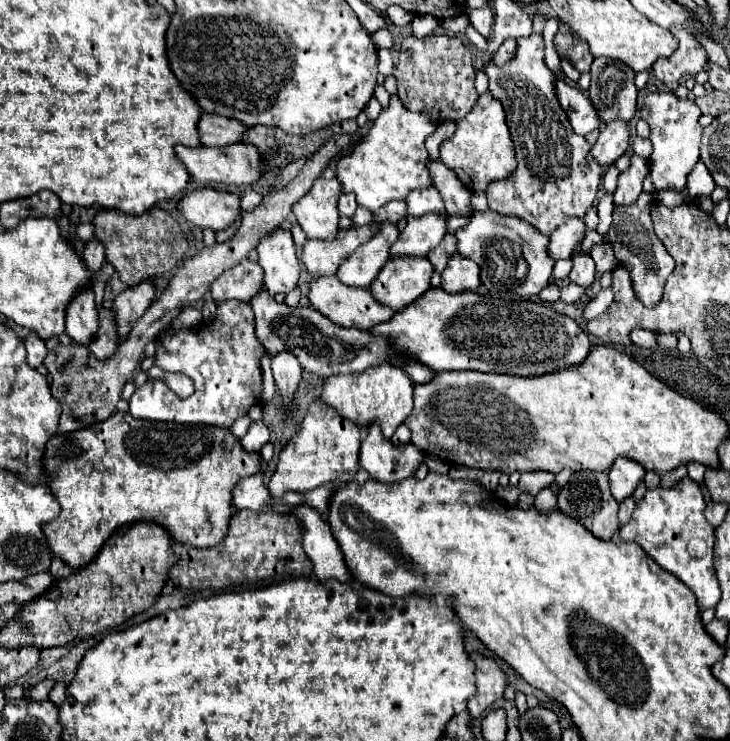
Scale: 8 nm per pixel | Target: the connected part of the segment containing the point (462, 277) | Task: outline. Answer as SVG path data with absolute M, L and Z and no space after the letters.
M454 254L444 272L442 272L442 288L446 292L470 292L480 286L480 268L476 262Z

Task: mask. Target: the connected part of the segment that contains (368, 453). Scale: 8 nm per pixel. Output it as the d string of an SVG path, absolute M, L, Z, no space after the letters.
M368 424L364 428L366 438L360 448L360 466L368 472L372 480L394 484L414 476L414 472L424 462L424 452L414 448L414 444L394 446L380 432L380 424Z

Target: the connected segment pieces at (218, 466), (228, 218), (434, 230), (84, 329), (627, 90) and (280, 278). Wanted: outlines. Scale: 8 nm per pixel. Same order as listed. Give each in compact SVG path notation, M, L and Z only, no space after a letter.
M116 412L108 420L104 420L100 424L94 424L90 428L84 428L84 430L72 432L72 434L56 434L48 442L46 452L44 452L44 468L50 472L50 490L56 496L56 500L60 502L62 512L60 512L60 516L56 520L52 520L50 524L46 524L46 528L44 528L46 540L48 540L50 548L52 548L52 552L58 558L62 558L72 568L82 568L82 566L90 564L90 560L94 560L94 556L98 556L102 544L120 526L130 524L130 522L138 522L138 520L144 520L144 522L152 522L154 520L156 524L164 526L172 534L172 538L176 542L190 544L194 548L210 548L210 546L216 546L216 544L220 544L226 538L230 518L234 516L234 508L232 508L232 490L234 490L234 486L242 478L258 474L260 472L260 466L262 466L260 452L246 452L242 448L240 440L228 428L202 428L202 424L166 424L166 422L154 422L154 420L136 420L128 412Z
M204 188L190 192L180 202L180 212L198 228L210 228L218 232L226 230L240 218L240 198L238 194Z
M428 214L420 218L408 218L406 228L398 240L390 246L390 256L426 256L444 238L446 214Z
M80 292L66 312L66 334L82 346L88 346L98 332L98 310L94 304L94 292Z
M594 58L592 62L592 86L590 86L590 100L594 108L598 110L600 118L604 122L610 122L614 118L630 120L636 112L636 86L634 86L634 72L620 60L612 58Z
M278 228L274 238L262 238L258 244L258 264L264 268L266 290L274 294L288 294L298 286L300 262L290 230Z

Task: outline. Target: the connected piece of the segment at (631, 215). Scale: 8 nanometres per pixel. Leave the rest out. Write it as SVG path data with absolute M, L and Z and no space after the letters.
M642 192L640 198L632 206L614 208L614 220L612 220L612 226L606 234L606 242L610 242L616 262L630 272L630 280L632 280L632 288L636 292L636 298L646 308L654 308L656 304L660 304L666 278L674 270L672 256L666 252L666 248L660 244L660 240L652 232L650 208L652 208L652 196L646 192Z

